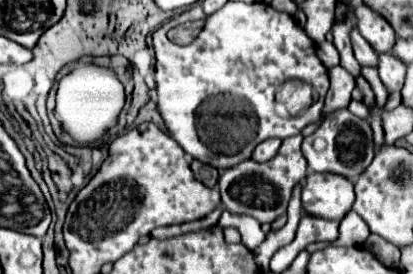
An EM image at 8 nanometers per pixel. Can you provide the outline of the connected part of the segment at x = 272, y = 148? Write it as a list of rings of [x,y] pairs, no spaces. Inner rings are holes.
[[[271,138],[271,140],[261,142],[255,148],[255,152],[253,152],[253,160],[255,162],[269,162],[269,158],[275,158],[279,146],[281,146],[281,140],[279,138]]]

